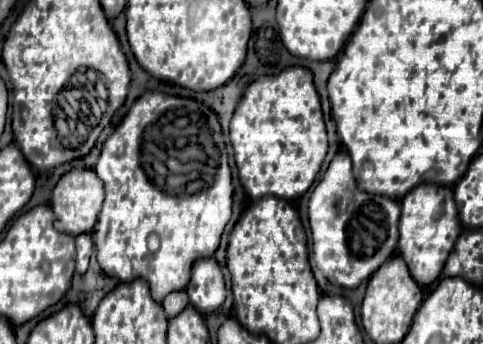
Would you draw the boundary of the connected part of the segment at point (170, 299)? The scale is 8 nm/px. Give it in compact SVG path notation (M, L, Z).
M175 290L175 292L167 294L165 300L163 300L163 308L165 308L165 312L167 312L169 318L177 316L187 304L189 304L189 296L187 296L185 290Z

